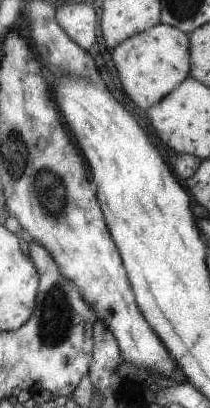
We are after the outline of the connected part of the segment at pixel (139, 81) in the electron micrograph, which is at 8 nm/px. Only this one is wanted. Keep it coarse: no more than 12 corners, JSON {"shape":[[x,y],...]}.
{"shape":[[164,22],[110,52],[148,110],[191,75],[189,40]]}

